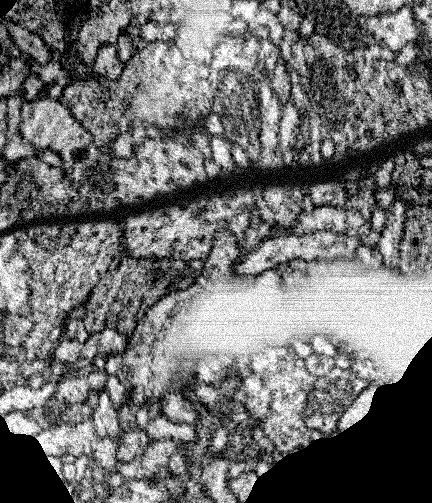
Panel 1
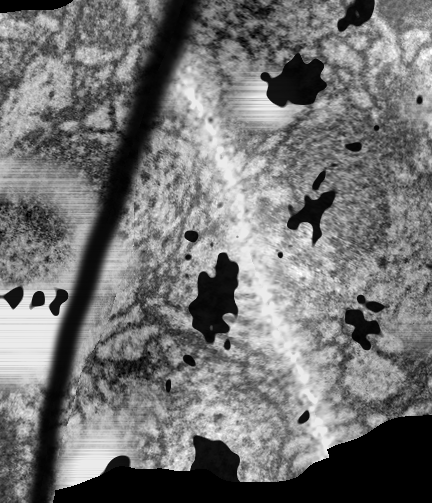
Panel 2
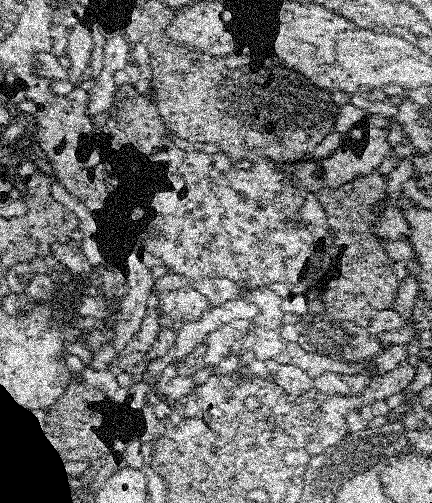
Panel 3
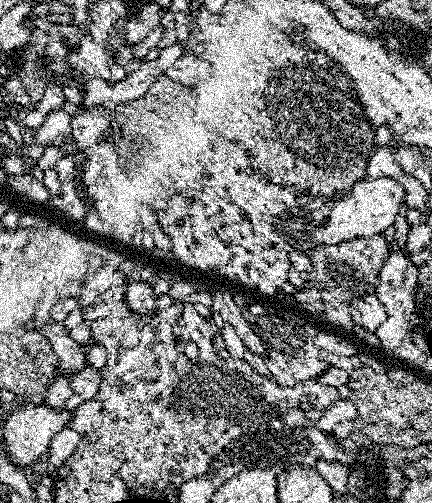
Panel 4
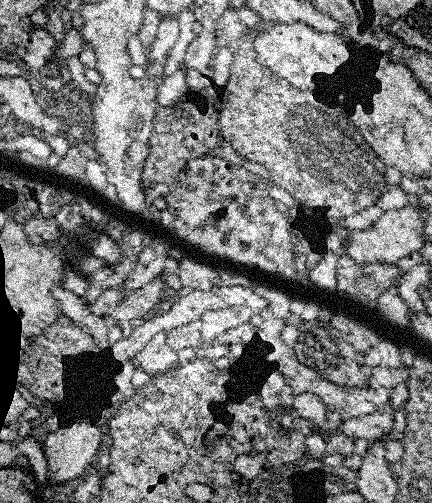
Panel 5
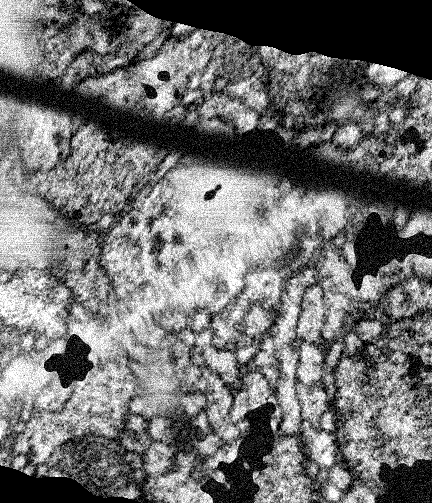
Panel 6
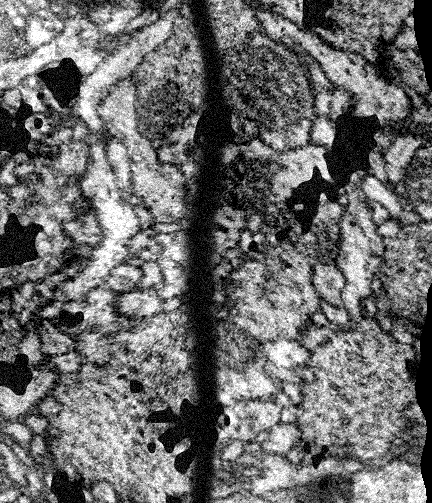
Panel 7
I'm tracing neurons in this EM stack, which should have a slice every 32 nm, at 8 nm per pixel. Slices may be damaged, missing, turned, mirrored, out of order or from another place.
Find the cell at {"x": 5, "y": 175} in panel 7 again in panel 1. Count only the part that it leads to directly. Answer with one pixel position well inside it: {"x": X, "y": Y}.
{"x": 320, "y": 343}

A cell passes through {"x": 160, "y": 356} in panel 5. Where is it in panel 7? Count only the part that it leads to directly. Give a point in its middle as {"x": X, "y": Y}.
{"x": 140, "y": 302}

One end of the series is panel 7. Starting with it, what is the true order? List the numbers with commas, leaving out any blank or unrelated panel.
7, 2, 4, 1, 3, 5, 6

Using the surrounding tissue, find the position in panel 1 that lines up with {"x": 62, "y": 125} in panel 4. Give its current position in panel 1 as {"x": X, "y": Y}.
{"x": 171, "y": 401}

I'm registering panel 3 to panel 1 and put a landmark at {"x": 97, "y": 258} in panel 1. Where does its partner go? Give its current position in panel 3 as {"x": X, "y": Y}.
{"x": 183, "y": 118}

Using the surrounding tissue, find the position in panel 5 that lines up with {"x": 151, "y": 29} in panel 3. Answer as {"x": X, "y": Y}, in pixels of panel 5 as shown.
{"x": 242, "y": 39}

